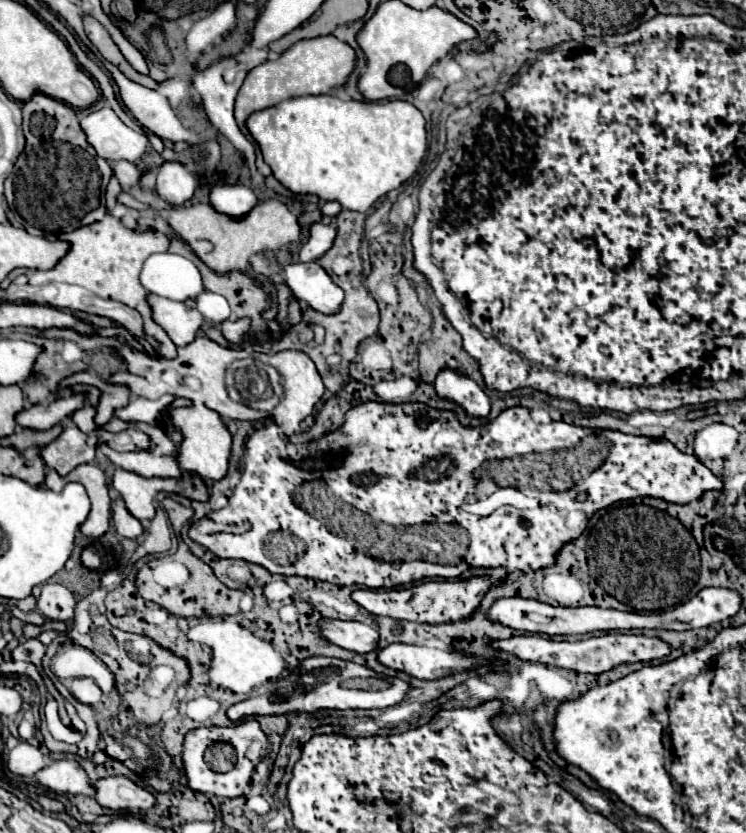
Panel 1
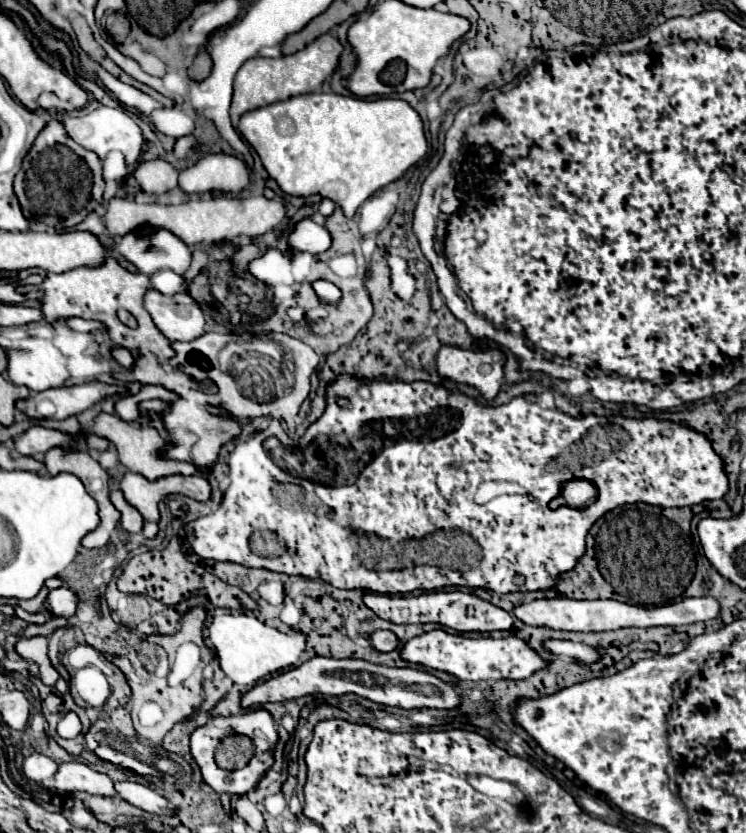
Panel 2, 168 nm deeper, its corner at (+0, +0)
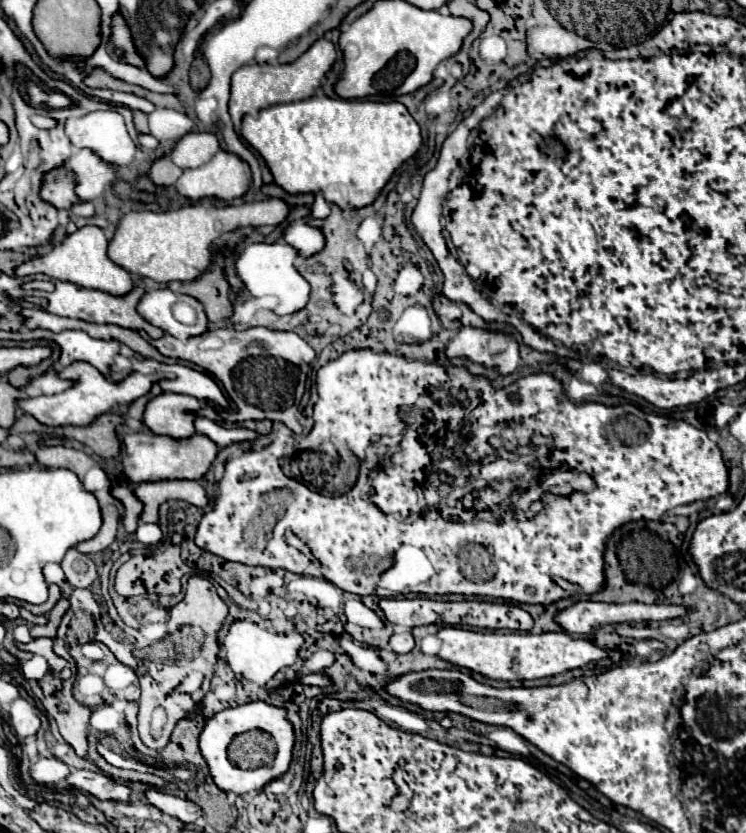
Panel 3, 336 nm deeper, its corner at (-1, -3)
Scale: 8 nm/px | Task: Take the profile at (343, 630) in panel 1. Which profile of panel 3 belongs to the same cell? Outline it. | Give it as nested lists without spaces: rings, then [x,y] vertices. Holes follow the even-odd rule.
[[[398,627],[398,629],[392,633],[388,645],[390,645],[390,649],[392,649],[394,653],[408,653],[408,651],[412,651],[412,647],[414,647],[414,637],[410,635],[410,631],[408,631],[406,627]]]

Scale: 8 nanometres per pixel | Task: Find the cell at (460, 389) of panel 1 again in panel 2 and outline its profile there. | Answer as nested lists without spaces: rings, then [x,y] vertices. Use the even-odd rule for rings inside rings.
[[[443,346],[437,354],[437,372],[443,378],[479,388],[491,400],[501,388],[505,362],[507,358],[499,348],[463,350],[459,346]]]

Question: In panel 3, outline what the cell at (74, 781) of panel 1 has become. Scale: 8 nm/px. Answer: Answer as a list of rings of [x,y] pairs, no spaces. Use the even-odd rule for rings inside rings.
[[[74,769],[66,783],[74,789],[86,791],[94,795],[96,799],[110,799],[110,801],[130,801],[130,789],[126,785],[116,783],[112,777],[106,777],[102,773],[86,771],[86,769]]]

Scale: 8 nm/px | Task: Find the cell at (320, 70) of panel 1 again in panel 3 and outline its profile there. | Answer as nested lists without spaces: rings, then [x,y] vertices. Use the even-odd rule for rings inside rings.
[[[318,39],[304,55],[300,55],[294,63],[288,65],[244,65],[232,75],[232,95],[230,95],[230,115],[234,121],[234,129],[240,133],[240,119],[246,113],[258,113],[260,109],[278,105],[278,103],[292,103],[302,101],[314,95],[320,87],[322,77],[330,71],[336,61],[336,49],[332,41]]]

